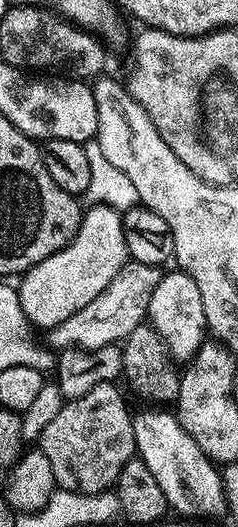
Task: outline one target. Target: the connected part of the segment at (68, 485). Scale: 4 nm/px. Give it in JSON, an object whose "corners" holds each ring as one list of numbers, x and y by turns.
{"corners":[[103,382,90,388,90,392,65,401,58,416,54,416,54,420,50,420,46,428,42,428,38,449,49,458,50,465,54,467,54,480,59,489,79,494,101,494,103,490,112,490,122,468,126,468,131,458,137,457,132,427,134,414,133,411,128,411,128,406,124,403,125,391,120,391,118,387,119,385,111,382]]}

